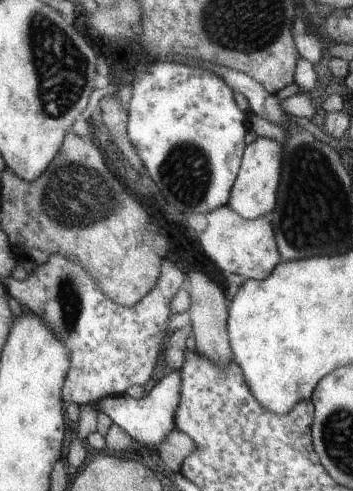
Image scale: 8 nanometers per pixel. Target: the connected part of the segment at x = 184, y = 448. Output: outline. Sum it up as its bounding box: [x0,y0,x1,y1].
[158,428,197,473]

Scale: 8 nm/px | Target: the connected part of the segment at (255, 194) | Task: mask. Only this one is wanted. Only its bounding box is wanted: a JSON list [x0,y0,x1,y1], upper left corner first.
[227,137,283,219]

